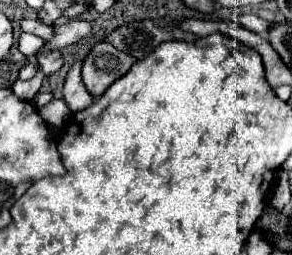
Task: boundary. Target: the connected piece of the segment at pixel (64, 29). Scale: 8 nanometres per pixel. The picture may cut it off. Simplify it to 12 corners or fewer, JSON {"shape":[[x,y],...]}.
{"shape":[[70,19],[54,27],[46,49],[62,49],[90,35],[92,21]]}

